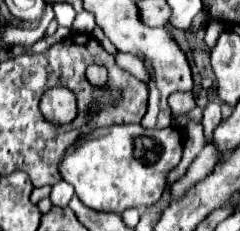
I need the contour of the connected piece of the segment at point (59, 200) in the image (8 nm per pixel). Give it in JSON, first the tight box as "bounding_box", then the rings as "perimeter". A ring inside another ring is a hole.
{"bounding_box":[50,182,74,208],"perimeter":[[[58,182],[58,184],[54,184],[54,186],[52,186],[50,200],[52,200],[52,204],[54,204],[54,206],[64,208],[64,206],[68,206],[68,202],[70,202],[72,194],[74,194],[74,188],[72,188],[68,182]]]}

